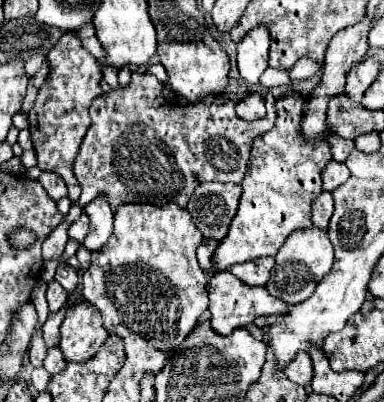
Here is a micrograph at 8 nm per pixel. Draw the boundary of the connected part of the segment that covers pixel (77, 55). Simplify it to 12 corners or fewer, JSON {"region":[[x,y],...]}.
{"region":[[66,31],[28,113],[38,167],[78,201],[74,157],[102,95],[98,61]]}

